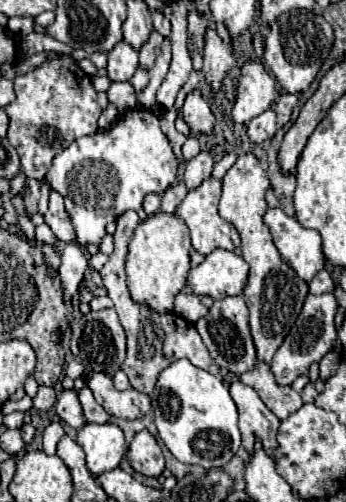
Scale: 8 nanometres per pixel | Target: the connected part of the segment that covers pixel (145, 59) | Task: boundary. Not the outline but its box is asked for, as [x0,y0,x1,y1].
[140,32,164,70]

